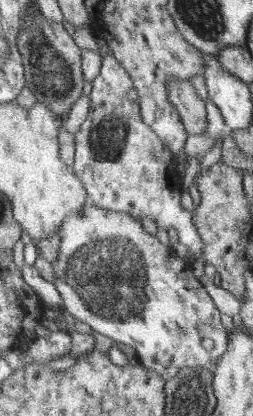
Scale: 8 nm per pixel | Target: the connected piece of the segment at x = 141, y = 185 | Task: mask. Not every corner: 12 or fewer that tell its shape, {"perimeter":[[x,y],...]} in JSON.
{"perimeter":[[113,54],[77,131],[91,204],[175,229],[201,259],[176,154]]}

